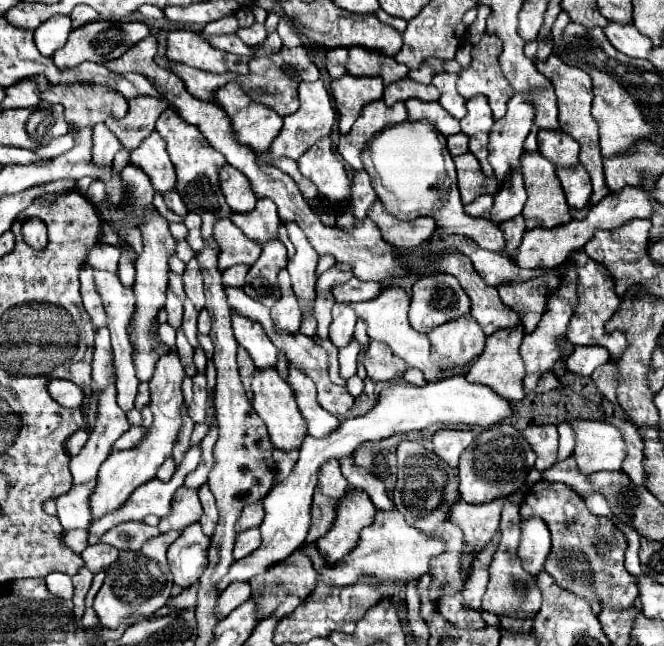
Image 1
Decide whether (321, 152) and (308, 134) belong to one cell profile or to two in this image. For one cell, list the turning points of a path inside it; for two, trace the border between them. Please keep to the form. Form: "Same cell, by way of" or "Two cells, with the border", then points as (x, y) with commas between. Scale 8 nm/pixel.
Two cells, with the border (297, 161), (309, 148), (313, 147), (313, 144), (316, 144), (317, 142), (319, 142), (319, 140), (331, 137)

